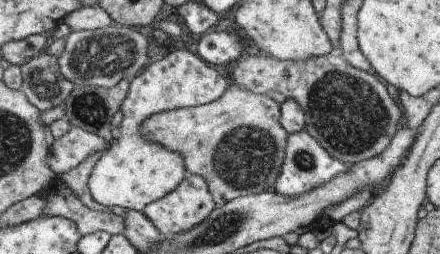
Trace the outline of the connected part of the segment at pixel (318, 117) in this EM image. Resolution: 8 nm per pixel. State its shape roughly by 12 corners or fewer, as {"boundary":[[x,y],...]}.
{"boundary":[[338,51],[283,61],[243,52],[238,88],[295,100],[341,163],[380,154],[399,106]]}

